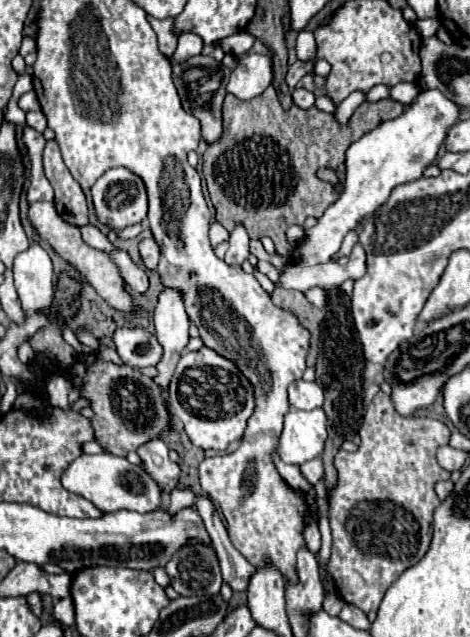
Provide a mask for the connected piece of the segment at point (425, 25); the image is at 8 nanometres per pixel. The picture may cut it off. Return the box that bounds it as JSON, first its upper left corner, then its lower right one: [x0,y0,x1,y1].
[415,18,439,38]

